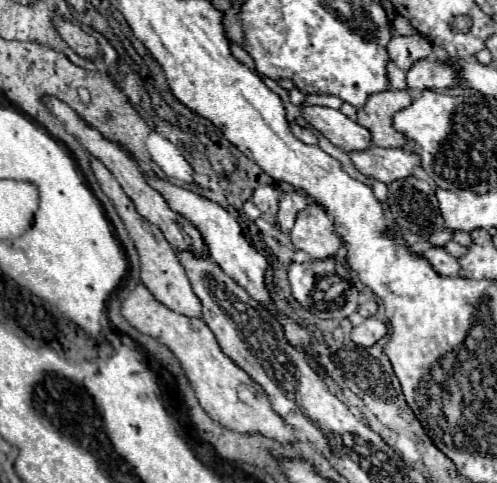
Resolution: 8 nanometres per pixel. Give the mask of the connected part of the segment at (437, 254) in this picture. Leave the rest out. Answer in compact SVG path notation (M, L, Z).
M432 248L424 252L424 258L432 264L432 268L442 274L442 276L458 276L460 274L460 264L458 258L450 256L444 248Z

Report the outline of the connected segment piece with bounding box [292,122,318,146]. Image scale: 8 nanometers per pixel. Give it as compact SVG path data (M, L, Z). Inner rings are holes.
M292 122L292 132L296 138L300 138L304 144L310 144L310 146L316 146L318 144L318 136L312 128L300 128L298 124Z

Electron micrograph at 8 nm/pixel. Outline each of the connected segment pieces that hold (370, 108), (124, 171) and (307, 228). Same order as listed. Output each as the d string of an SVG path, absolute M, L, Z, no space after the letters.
M384 90L378 94L372 94L364 108L358 110L358 124L368 128L372 134L372 142L380 148L404 148L406 136L402 132L396 132L392 128L392 116L412 104L412 98L408 92L402 90Z
M44 98L44 102L46 102L48 110L64 124L64 128L66 128L72 136L76 136L78 142L114 174L114 178L120 182L120 186L124 188L124 192L128 194L128 198L134 202L138 214L144 216L144 218L146 218L148 222L152 222L154 226L158 226L158 228L162 230L162 234L166 236L166 240L170 242L172 248L176 248L178 252L196 252L196 256L208 256L206 244L204 244L204 238L200 236L200 232L198 232L188 220L184 220L180 214L176 214L176 212L172 212L172 210L168 208L168 202L164 200L164 196L160 196L160 194L148 184L148 180L146 180L144 172L140 170L140 166L138 166L124 150L120 150L120 146L116 146L116 144L104 140L98 130L94 130L92 126L88 126L84 120L80 120L78 114L76 114L72 108L68 108L64 102L60 102L60 100L56 100L56 98Z
M308 204L296 218L290 232L296 250L304 250L310 258L328 258L342 248L342 240L334 234L330 216L316 204Z

